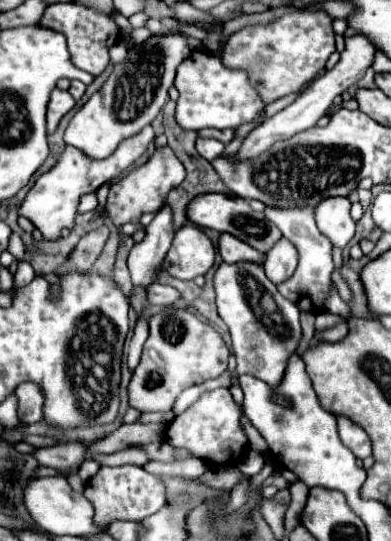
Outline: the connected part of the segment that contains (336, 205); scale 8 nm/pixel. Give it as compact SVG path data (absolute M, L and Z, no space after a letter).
M343 196L327 198L315 210L315 218L321 234L327 236L329 242L339 250L343 250L355 234L355 222L351 220L349 210L351 210L351 202Z

